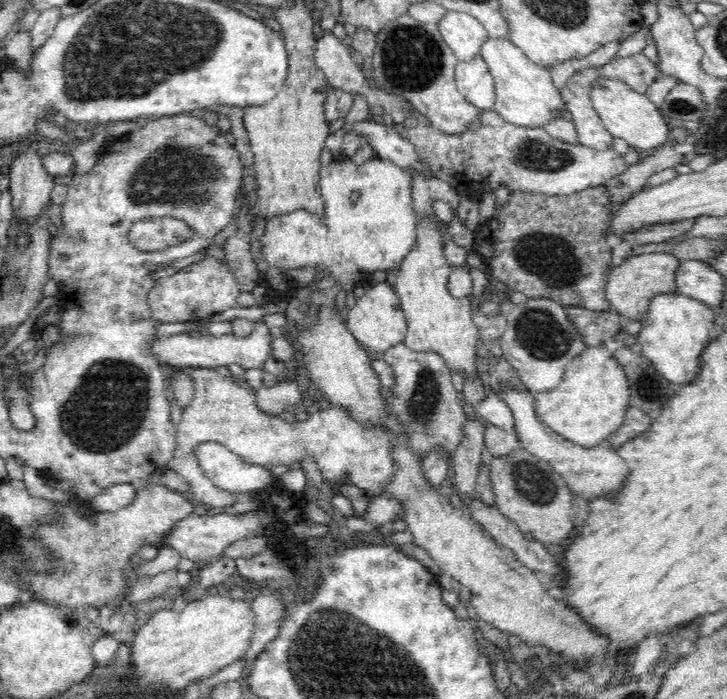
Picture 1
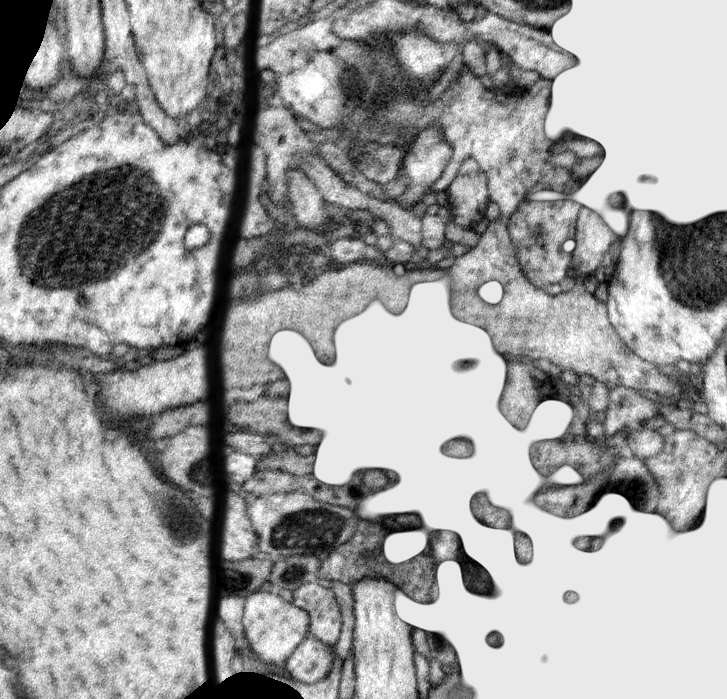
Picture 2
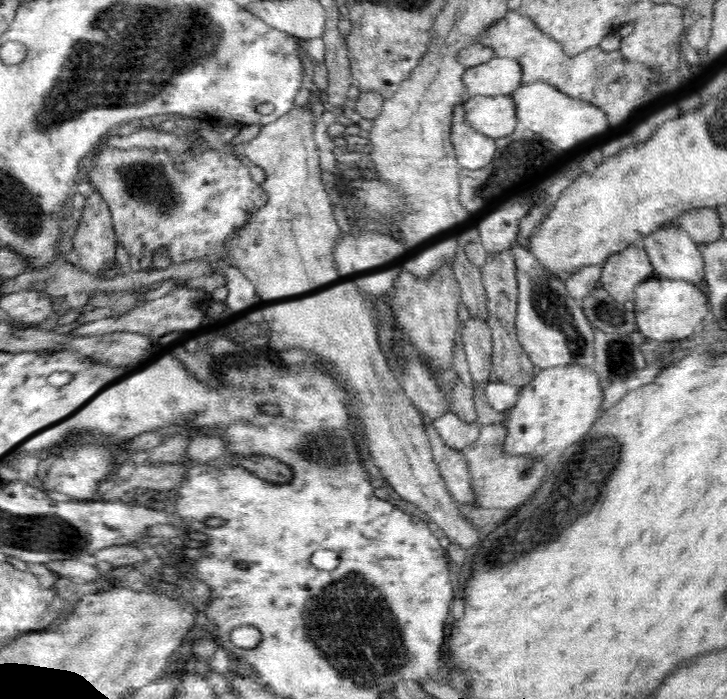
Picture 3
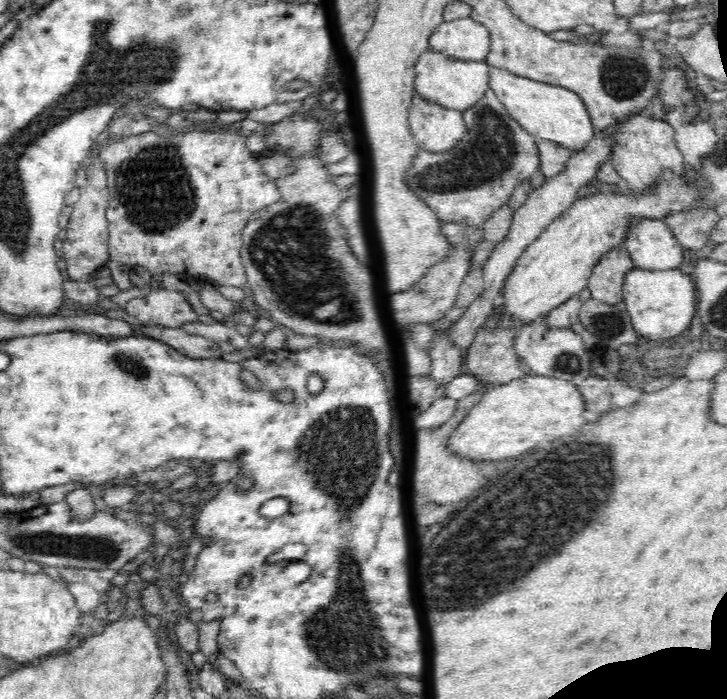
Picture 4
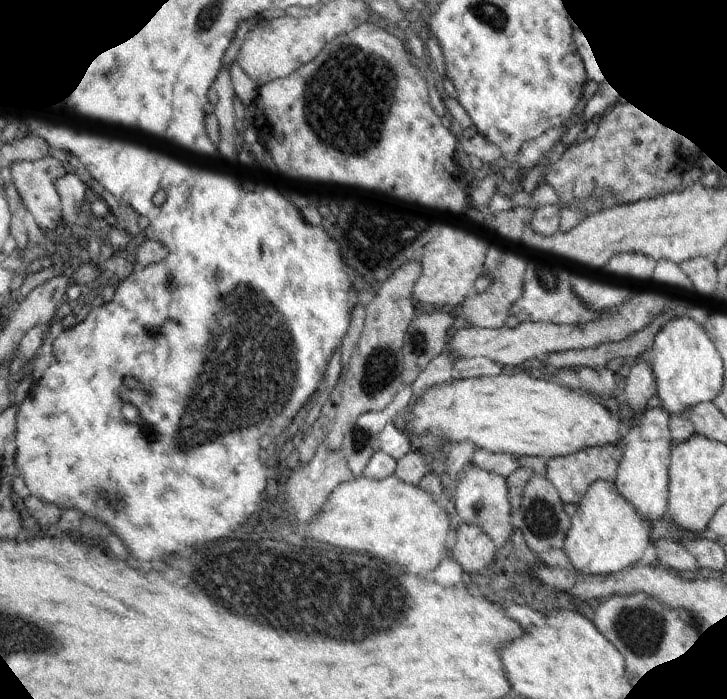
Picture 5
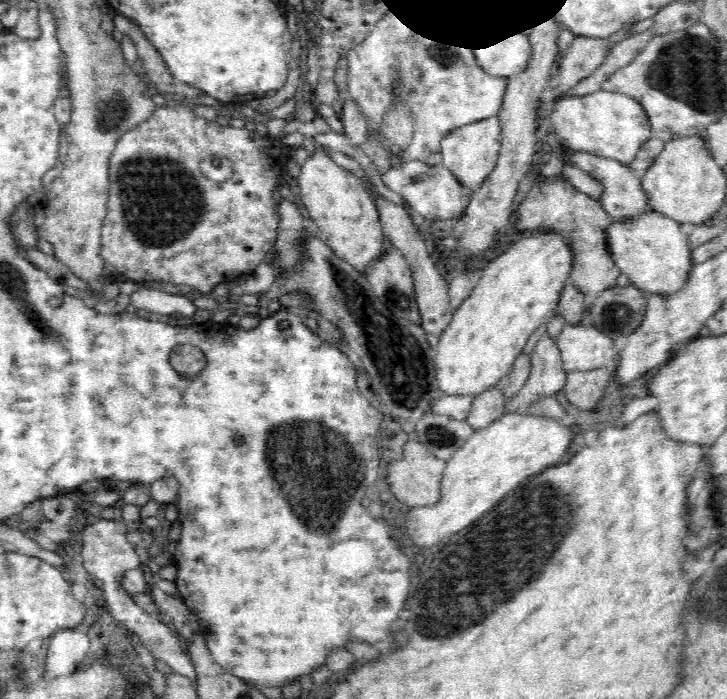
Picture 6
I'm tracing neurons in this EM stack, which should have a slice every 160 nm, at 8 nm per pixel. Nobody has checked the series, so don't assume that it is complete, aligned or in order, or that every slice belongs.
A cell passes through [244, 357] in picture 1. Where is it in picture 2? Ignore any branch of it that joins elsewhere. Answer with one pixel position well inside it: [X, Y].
[428, 154]

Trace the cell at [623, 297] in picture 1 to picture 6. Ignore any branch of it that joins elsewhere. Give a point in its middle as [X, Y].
[558, 207]

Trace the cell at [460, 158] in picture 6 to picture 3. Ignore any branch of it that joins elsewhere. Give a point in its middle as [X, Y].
[475, 149]

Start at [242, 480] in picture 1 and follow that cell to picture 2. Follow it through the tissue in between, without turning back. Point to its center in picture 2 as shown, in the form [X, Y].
[85, 243]

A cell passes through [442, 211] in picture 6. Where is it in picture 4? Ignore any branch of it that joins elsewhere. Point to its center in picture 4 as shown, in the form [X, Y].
[461, 188]

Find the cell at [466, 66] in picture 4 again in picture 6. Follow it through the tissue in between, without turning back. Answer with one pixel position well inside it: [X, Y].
[433, 68]

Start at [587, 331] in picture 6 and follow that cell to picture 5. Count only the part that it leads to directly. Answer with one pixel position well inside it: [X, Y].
[486, 499]

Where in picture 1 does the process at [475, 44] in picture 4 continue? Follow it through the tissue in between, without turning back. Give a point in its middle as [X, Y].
[464, 36]

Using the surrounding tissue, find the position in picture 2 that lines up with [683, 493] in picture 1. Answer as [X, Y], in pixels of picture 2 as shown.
[137, 583]

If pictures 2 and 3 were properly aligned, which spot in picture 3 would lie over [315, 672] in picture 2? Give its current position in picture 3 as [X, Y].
[696, 268]

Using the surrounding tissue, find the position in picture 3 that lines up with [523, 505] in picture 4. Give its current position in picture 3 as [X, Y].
[541, 507]

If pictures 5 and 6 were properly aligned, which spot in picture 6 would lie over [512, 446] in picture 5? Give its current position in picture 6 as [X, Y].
[552, 308]

